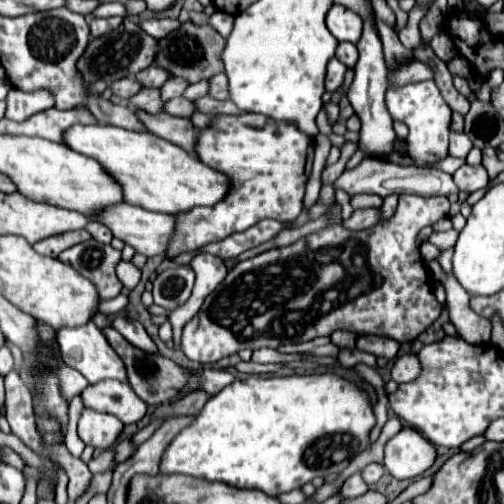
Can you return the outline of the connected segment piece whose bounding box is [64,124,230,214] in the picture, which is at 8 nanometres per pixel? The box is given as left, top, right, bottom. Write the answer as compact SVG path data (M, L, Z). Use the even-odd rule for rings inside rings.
M106 124L72 126L64 134L64 144L98 160L102 168L122 184L126 202L152 212L180 214L198 206L214 206L230 192L230 178L226 174L202 164L180 146L164 142L164 138L150 132L128 132Z

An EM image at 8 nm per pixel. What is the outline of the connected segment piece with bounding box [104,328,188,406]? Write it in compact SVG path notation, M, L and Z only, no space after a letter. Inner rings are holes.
M106 328L104 334L106 334L110 346L116 350L116 354L122 358L122 362L126 366L126 372L128 372L128 382L130 382L132 390L148 406L158 406L158 404L170 402L188 384L188 370L184 366L178 366L176 362L172 362L170 358L166 358L162 354L146 354L144 350L138 350L136 346L126 342L126 338L122 338L114 328Z

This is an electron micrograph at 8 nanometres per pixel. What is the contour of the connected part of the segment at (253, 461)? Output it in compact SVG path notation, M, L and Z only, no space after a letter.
M312 374L312 376L286 376L286 378L260 378L260 376L248 376L246 380L234 380L230 386L222 388L216 396L212 396L204 408L194 416L194 420L174 436L174 440L168 444L166 452L162 454L160 460L160 472L162 474L186 474L186 476L194 476L194 478L204 478L204 480L218 480L218 482L226 482L230 486L236 488L256 488L266 492L268 496L280 496L284 492L290 492L294 488L302 488L304 484L312 482L316 476L328 476L328 474L338 474L342 472L350 460L360 454L362 450L366 450L368 446L368 432L372 430L372 426L376 424L374 412L372 412L372 404L368 400L368 396L356 386L350 384L342 378L338 378L336 374Z

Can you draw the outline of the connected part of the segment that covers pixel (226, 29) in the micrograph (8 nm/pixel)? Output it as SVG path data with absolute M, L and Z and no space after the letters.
M214 12L210 18L208 18L208 24L220 34L220 36L228 36L232 32L232 24L234 24L234 16L230 14L224 14L224 12Z

